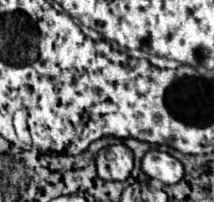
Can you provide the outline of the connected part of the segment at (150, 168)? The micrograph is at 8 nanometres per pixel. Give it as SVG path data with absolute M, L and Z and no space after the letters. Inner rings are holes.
M158 149L146 151L146 155L142 157L142 171L164 185L178 183L184 175L182 163L176 157L168 155L166 151L158 151Z

